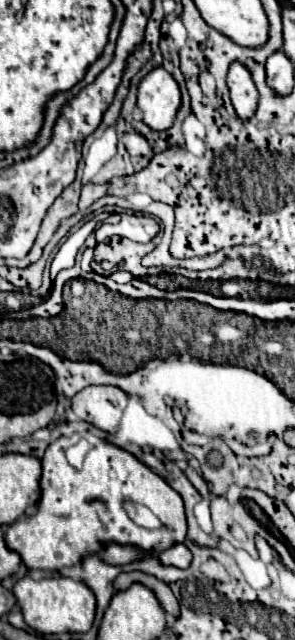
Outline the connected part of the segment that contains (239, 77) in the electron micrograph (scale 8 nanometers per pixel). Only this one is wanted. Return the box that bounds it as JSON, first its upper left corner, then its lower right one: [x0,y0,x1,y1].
[227,61,257,119]

